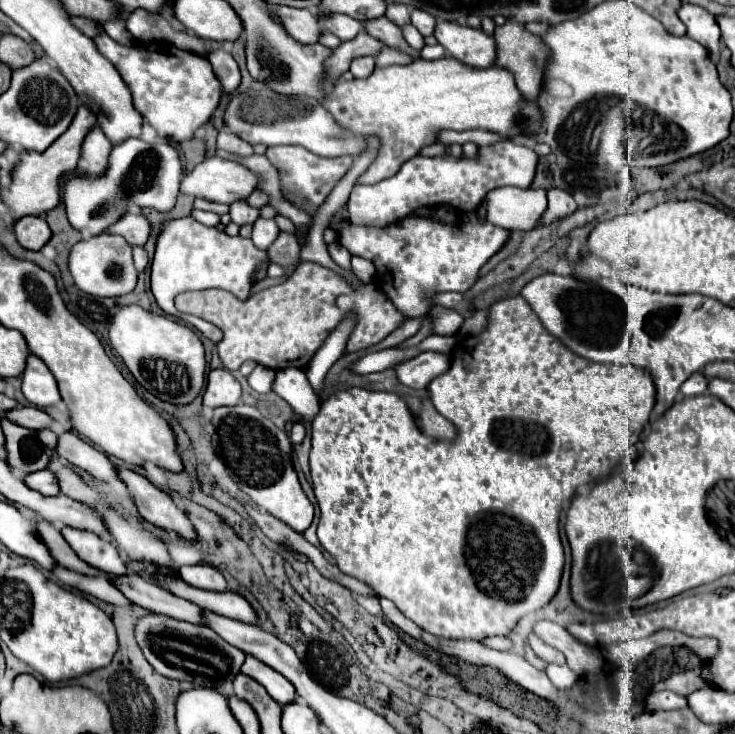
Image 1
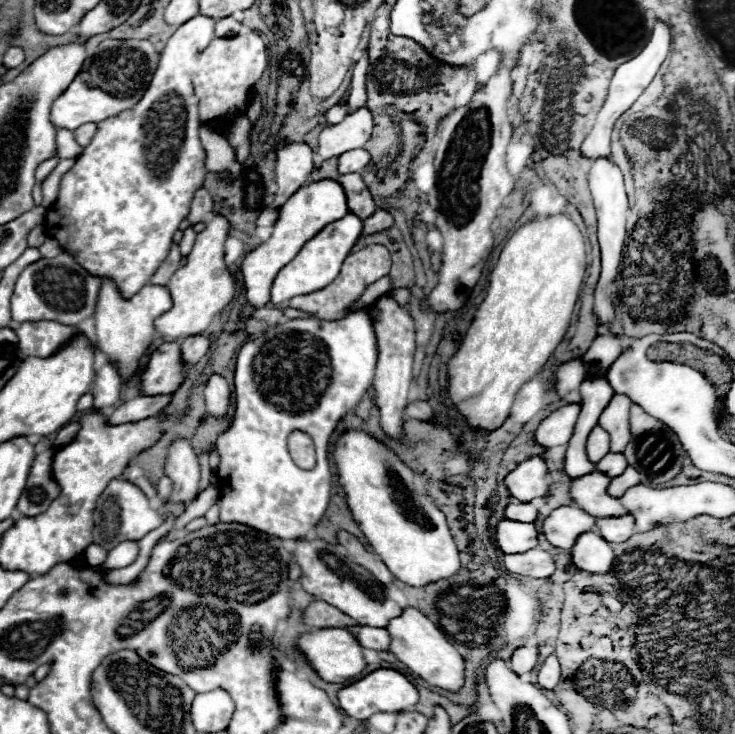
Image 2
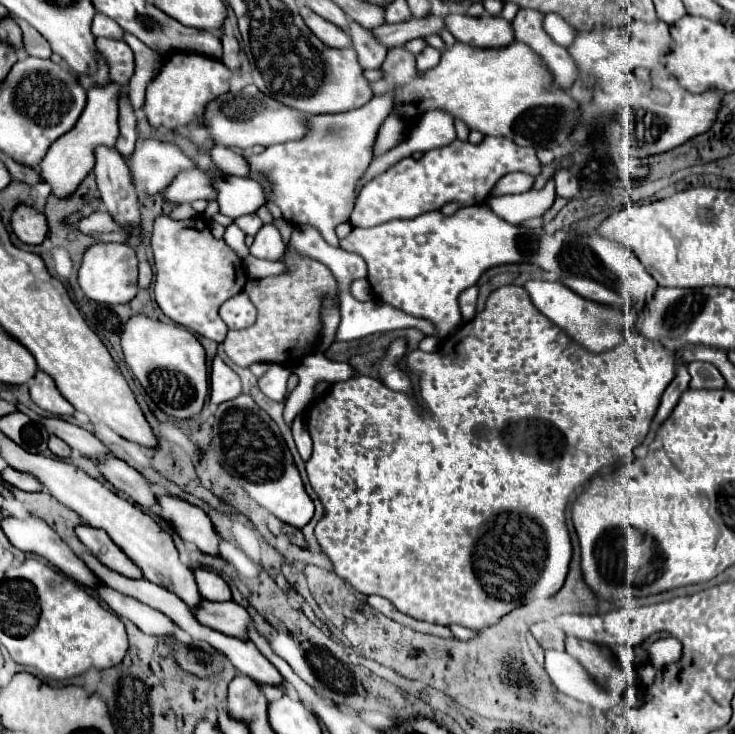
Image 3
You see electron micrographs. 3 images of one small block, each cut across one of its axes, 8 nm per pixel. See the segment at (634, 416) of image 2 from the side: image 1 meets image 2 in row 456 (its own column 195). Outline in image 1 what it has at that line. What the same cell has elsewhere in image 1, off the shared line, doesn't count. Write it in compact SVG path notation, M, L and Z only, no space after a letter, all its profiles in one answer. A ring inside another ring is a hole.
M154 614L154 616L144 616L142 620L138 620L134 632L146 660L154 666L156 672L160 672L166 678L188 680L196 686L216 688L222 682L234 680L234 676L240 674L244 652L230 646L208 626L186 624L170 616Z

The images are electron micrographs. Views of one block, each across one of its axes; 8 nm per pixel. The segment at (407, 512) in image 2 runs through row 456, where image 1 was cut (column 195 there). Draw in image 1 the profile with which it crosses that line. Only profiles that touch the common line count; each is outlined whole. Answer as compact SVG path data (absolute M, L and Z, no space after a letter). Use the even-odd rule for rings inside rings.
M130 304L112 316L110 342L124 358L136 382L140 382L156 398L176 406L186 406L202 392L206 374L204 346L200 338L182 322Z

